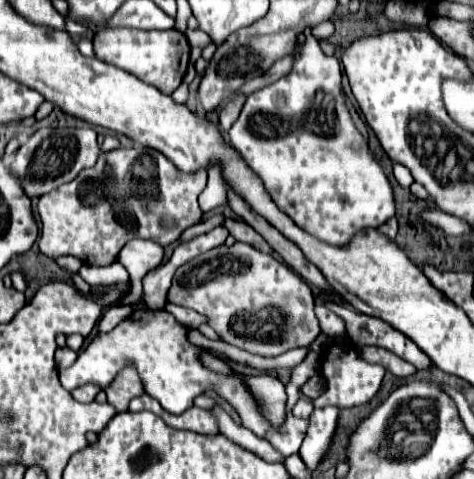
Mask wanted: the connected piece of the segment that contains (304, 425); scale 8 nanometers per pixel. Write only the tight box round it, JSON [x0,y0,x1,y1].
[60,308,308,458]

